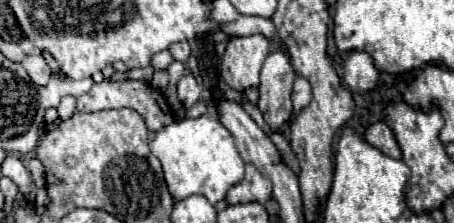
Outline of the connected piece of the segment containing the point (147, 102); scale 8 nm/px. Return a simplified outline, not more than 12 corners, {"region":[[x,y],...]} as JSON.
{"region":[[103,81],[77,99],[83,113],[135,109],[149,131],[175,121],[143,81]]}

